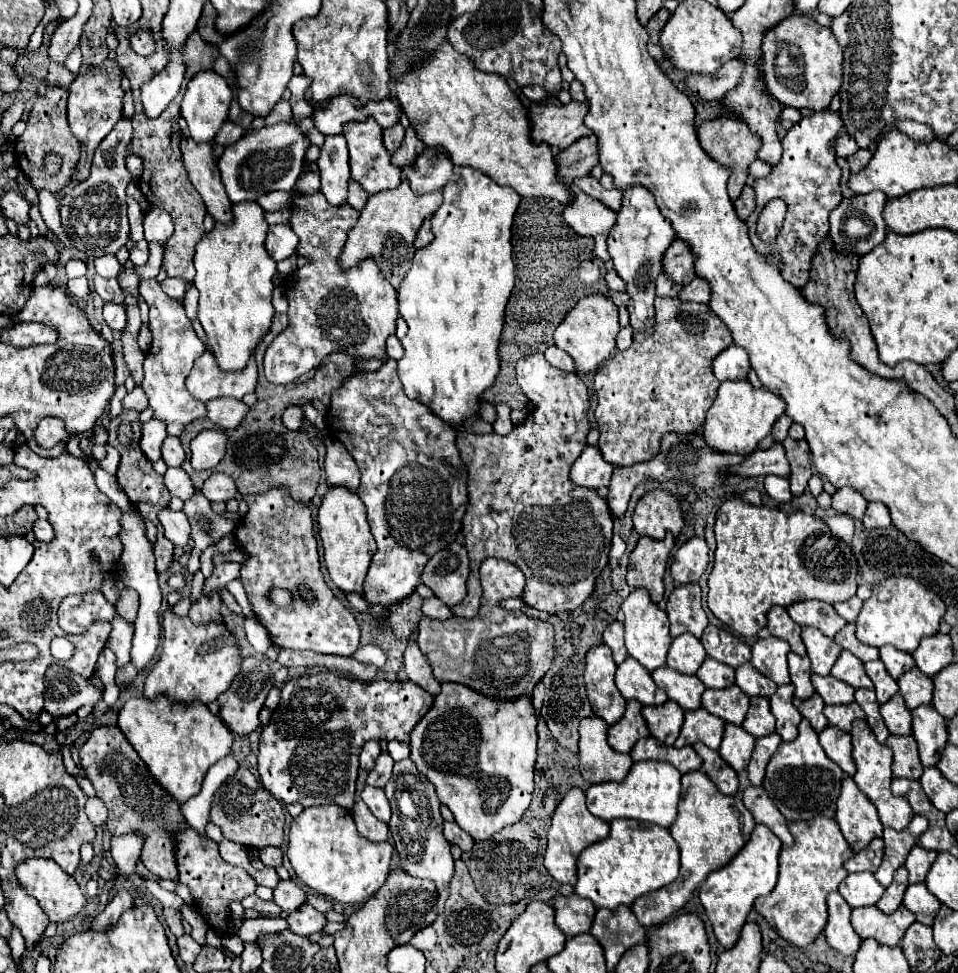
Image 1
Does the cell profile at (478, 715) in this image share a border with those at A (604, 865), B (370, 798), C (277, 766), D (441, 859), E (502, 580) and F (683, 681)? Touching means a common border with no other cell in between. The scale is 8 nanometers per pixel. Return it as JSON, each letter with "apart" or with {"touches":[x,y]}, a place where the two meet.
{"A":"apart","B":"apart","C":{"touches":[420,719]},"D":{"touches":[425,779]},"E":{"touches":[482,693]},"F":"apart"}

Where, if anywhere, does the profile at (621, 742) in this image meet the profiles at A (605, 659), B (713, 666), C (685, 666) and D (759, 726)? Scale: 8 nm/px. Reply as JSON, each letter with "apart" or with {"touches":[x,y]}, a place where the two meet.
{"A":{"touches":[622,715]},"B":"apart","C":"apart","D":"apart"}

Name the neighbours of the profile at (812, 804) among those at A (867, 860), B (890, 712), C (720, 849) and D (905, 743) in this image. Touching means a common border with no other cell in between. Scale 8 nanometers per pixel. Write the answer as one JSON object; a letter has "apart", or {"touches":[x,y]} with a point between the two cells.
{"A":"apart","B":"apart","C":"apart","D":"apart"}

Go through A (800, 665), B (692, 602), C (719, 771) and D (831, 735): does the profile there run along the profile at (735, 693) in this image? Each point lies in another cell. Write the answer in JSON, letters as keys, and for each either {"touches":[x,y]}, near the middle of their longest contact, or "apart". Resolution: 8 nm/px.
{"A":"apart","B":"apart","C":"apart","D":"apart"}

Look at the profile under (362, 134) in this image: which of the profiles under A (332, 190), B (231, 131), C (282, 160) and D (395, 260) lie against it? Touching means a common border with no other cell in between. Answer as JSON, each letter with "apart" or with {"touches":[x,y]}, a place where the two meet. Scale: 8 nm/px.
{"A":{"touches":[348,154]},"B":"apart","C":"apart","D":{"touches":[387,189]}}

